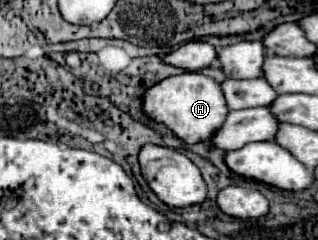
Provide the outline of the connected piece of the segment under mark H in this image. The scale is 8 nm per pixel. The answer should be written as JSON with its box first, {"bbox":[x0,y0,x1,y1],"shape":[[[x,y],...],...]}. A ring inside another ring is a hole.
{"bbox":[142,72,228,144],"shape":[[[182,72],[150,86],[142,96],[142,112],[148,118],[168,126],[186,144],[196,144],[212,138],[214,130],[218,130],[218,126],[226,120],[228,108],[222,98],[220,84],[214,78],[200,72]]]}

